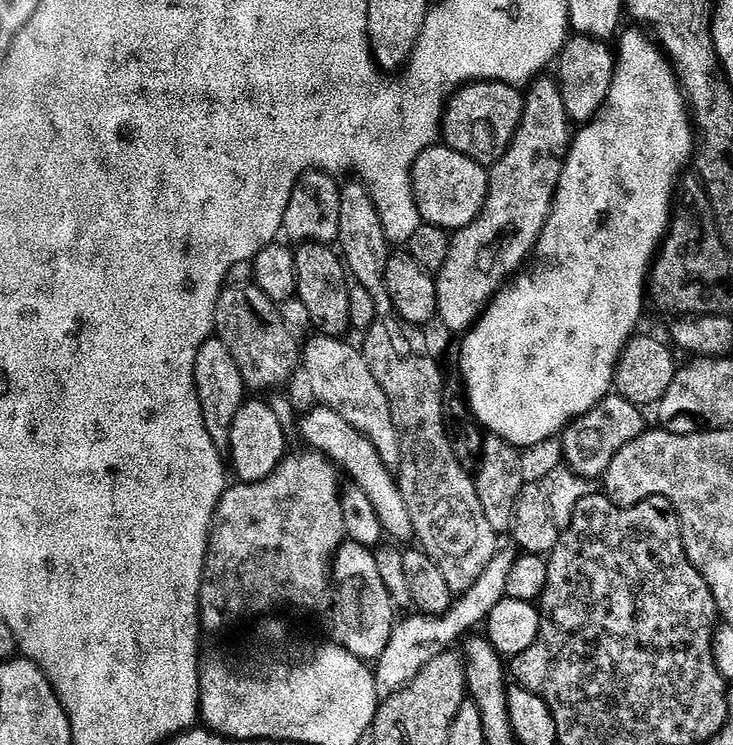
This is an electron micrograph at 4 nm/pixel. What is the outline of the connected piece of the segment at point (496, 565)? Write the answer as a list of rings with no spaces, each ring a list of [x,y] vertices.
[[[513,547],[510,548],[499,549],[474,586],[465,589],[453,601],[452,608],[442,616],[412,614],[410,618],[403,617],[393,627],[390,642],[387,643],[386,650],[374,666],[373,676],[377,697],[385,700],[394,693],[400,692],[406,685],[411,684],[413,678],[438,654],[449,651],[449,648],[455,645],[452,643],[463,634],[469,635],[474,630],[472,628],[478,624],[483,625],[487,621],[490,611],[494,610],[498,602],[505,599],[506,581],[518,557],[517,551]]]

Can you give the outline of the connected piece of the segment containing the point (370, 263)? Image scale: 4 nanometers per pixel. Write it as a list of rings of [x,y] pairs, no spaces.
[[[363,182],[344,184],[340,189],[340,213],[338,230],[340,239],[338,251],[357,285],[365,287],[375,298],[387,297],[386,262],[390,255],[390,245],[382,230],[382,218],[378,218],[378,206]]]

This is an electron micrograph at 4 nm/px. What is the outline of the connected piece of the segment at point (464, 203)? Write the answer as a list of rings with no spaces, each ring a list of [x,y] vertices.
[[[447,146],[427,148],[418,162],[414,162],[412,171],[412,189],[421,221],[449,230],[473,224],[488,198],[488,174],[485,165],[474,162],[466,154],[458,154],[458,150]]]

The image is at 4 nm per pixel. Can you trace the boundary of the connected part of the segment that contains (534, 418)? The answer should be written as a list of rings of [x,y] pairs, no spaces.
[[[624,30],[619,33],[620,52],[618,48],[615,53],[616,73],[612,79],[610,94],[595,119],[583,125],[577,136],[575,133],[571,137],[568,157],[564,160],[562,178],[558,182],[558,190],[552,203],[552,212],[548,215],[540,241],[536,243],[534,259],[531,261],[532,269],[530,264],[527,270],[521,271],[511,283],[502,288],[499,295],[484,309],[484,315],[462,336],[464,345],[460,348],[460,372],[464,375],[465,386],[468,387],[468,396],[466,395],[468,407],[471,408],[477,421],[491,435],[501,436],[503,440],[521,450],[532,448],[535,444],[544,444],[551,436],[559,437],[572,421],[586,415],[592,407],[613,391],[616,364],[620,360],[621,352],[624,351],[624,345],[637,331],[636,323],[639,322],[640,314],[644,310],[644,298],[646,302],[646,281],[649,279],[650,267],[663,241],[664,233],[668,229],[668,221],[674,210],[672,190],[676,182],[676,174],[687,164],[689,167],[694,156],[694,130],[690,113],[684,103],[683,92],[676,81],[676,72],[668,63],[663,51],[643,31],[640,32]]]

